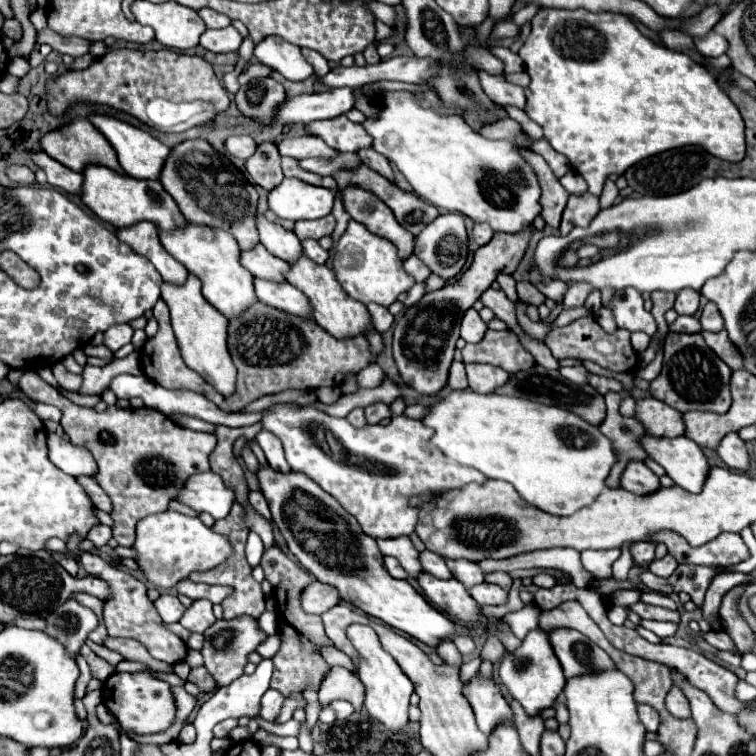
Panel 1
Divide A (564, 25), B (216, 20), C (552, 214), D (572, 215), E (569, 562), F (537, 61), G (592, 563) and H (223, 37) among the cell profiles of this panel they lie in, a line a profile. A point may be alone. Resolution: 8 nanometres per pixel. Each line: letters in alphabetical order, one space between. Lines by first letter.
A F
B
C
D
E
G
H

